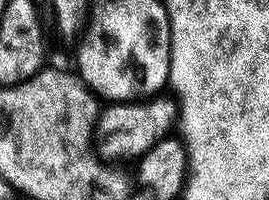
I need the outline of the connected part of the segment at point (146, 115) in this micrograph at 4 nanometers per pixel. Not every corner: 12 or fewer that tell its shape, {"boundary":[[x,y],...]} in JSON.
{"boundary":[[168,100],[111,103],[93,125],[100,161],[131,161],[168,136]]}

